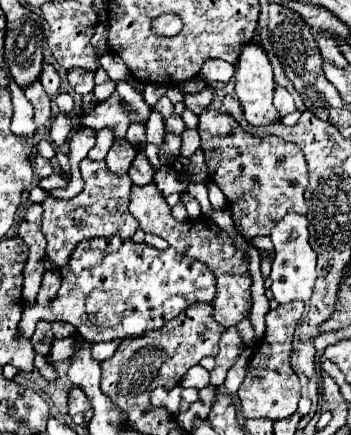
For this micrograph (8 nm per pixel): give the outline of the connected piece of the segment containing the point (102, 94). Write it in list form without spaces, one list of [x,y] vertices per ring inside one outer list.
[[[109,79],[109,81],[105,81],[103,85],[97,85],[97,87],[93,89],[93,93],[95,93],[97,101],[105,101],[113,91],[115,91],[115,83],[113,83],[111,79]]]

